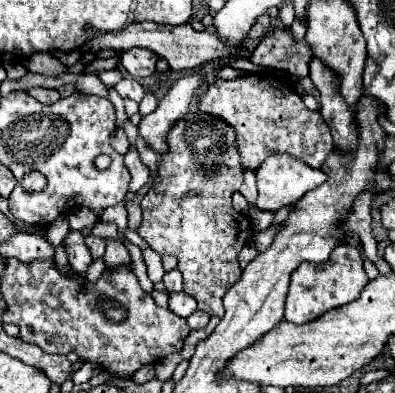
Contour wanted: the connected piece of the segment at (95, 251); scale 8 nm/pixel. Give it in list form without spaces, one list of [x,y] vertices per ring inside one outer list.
[[[86,236],[86,244],[92,252],[92,258],[98,260],[104,256],[104,248],[106,248],[106,240],[104,238],[96,238],[96,236]]]

